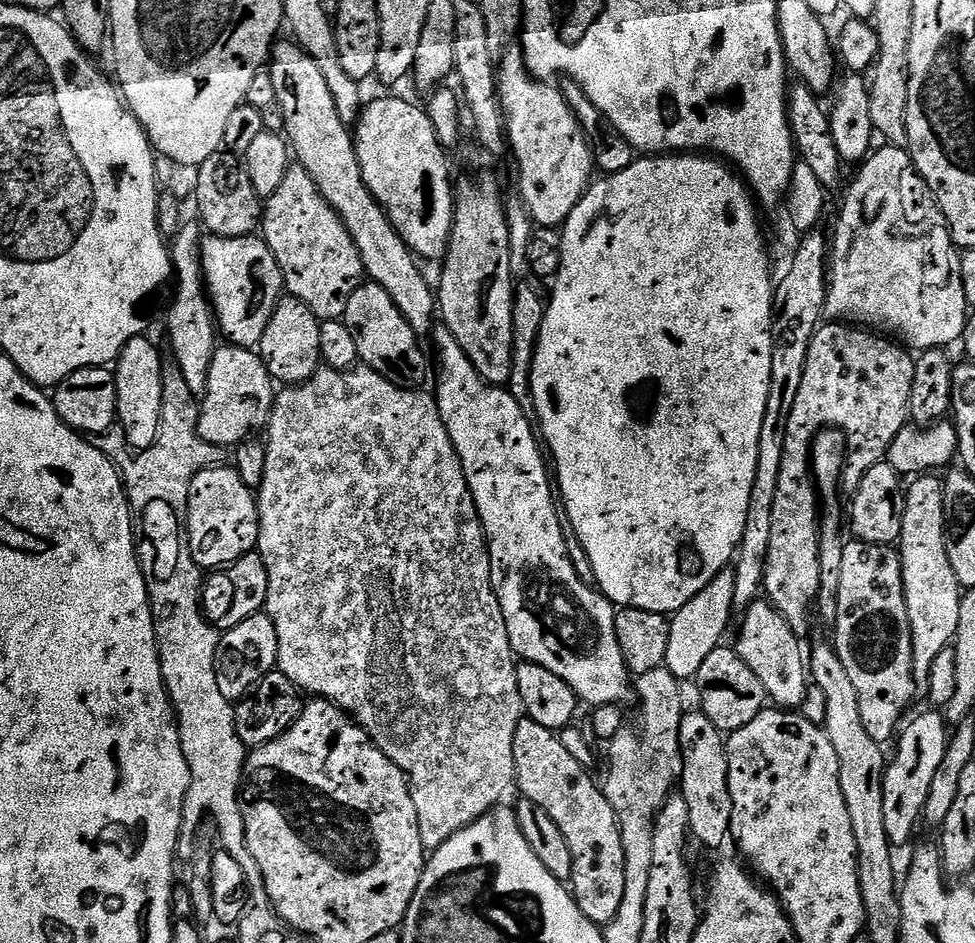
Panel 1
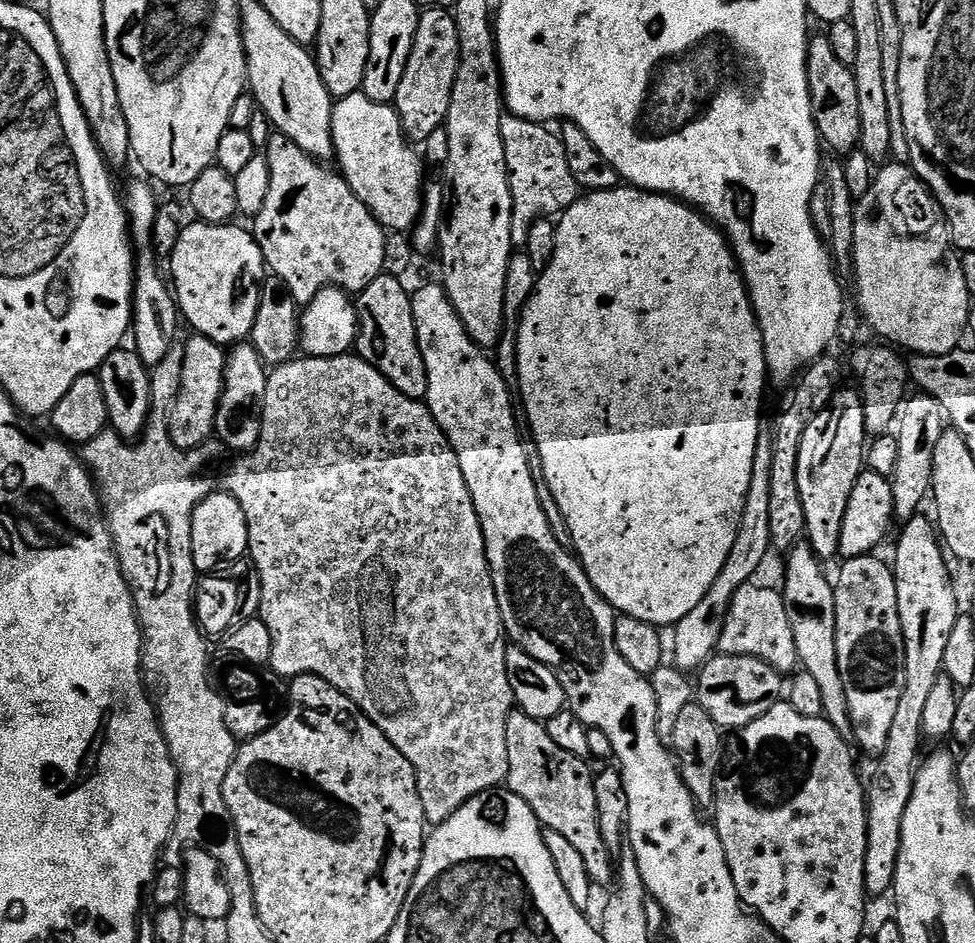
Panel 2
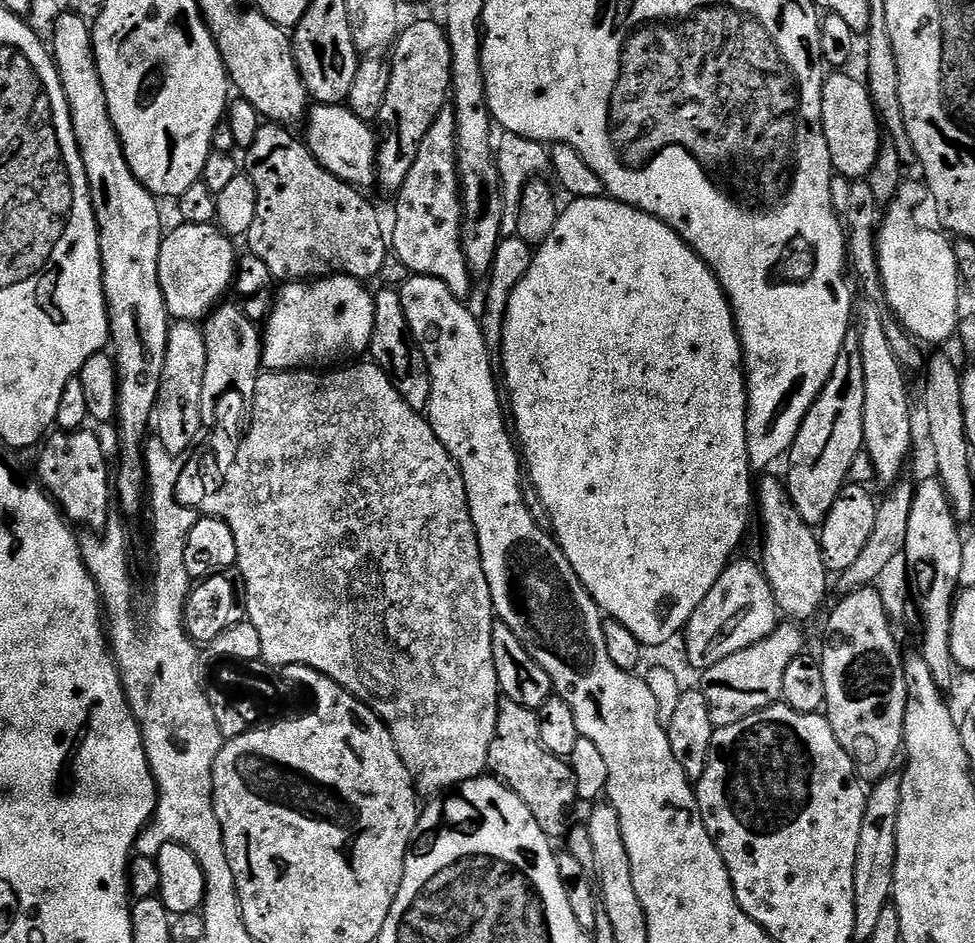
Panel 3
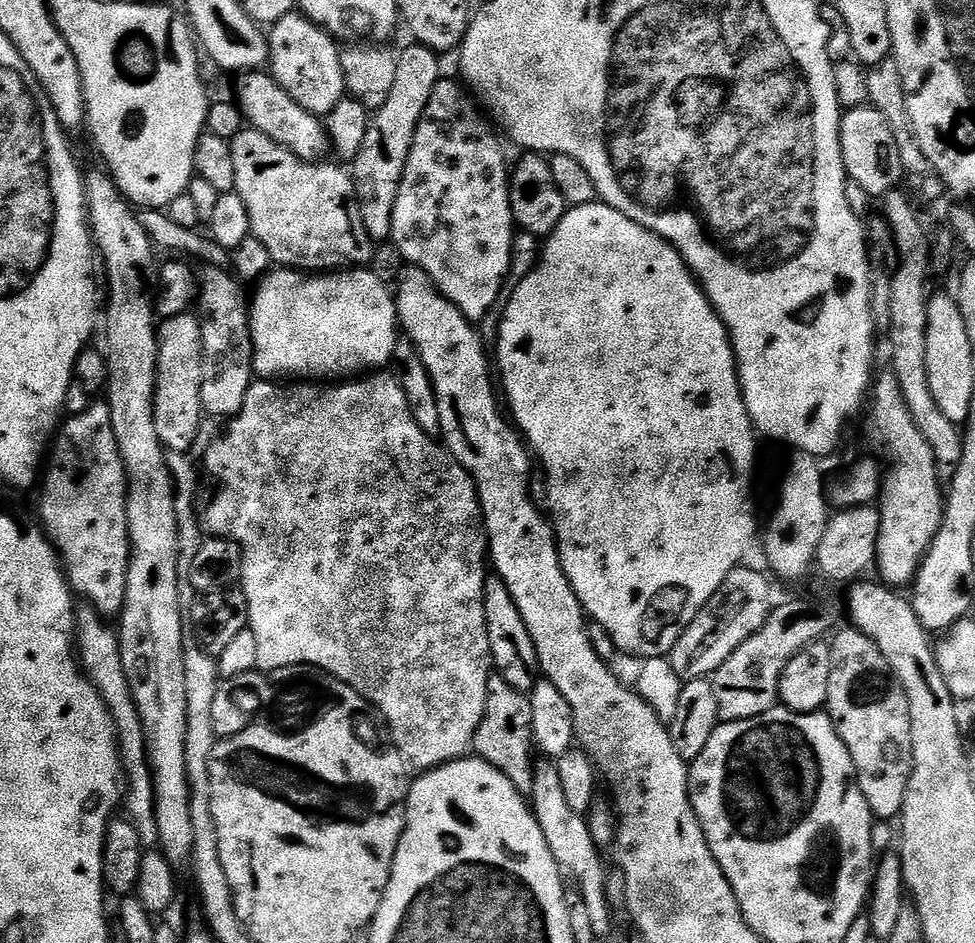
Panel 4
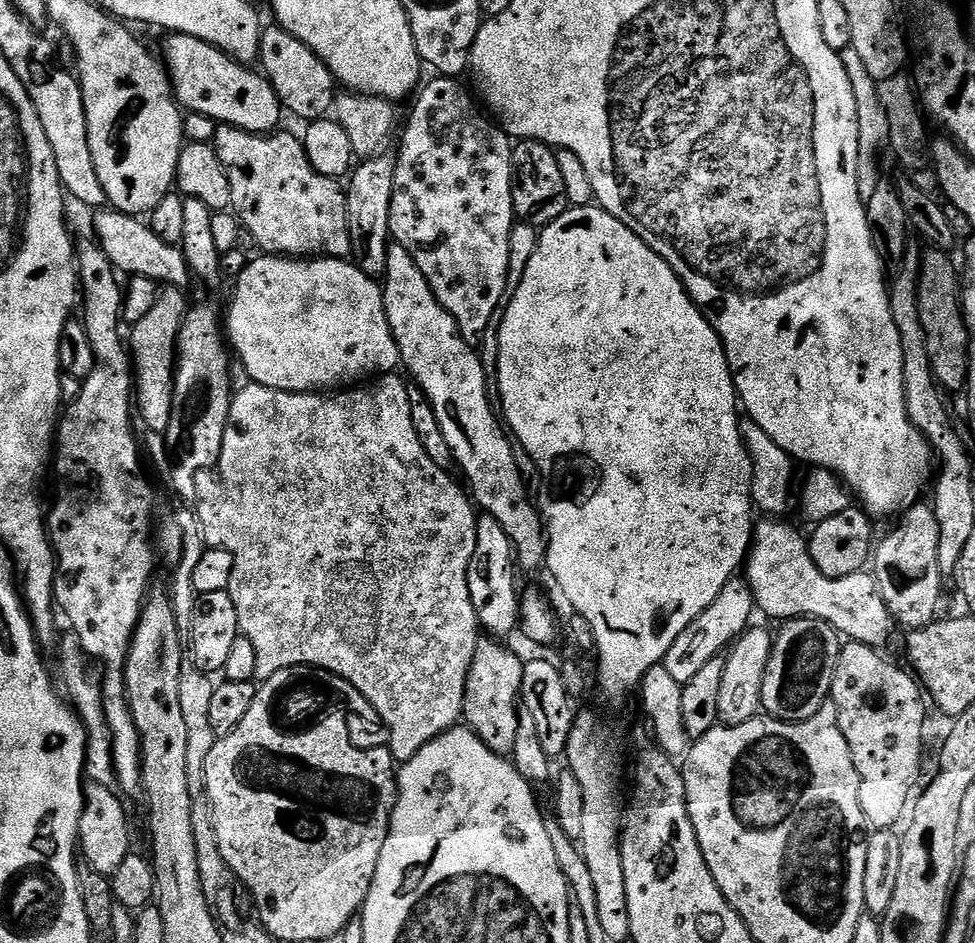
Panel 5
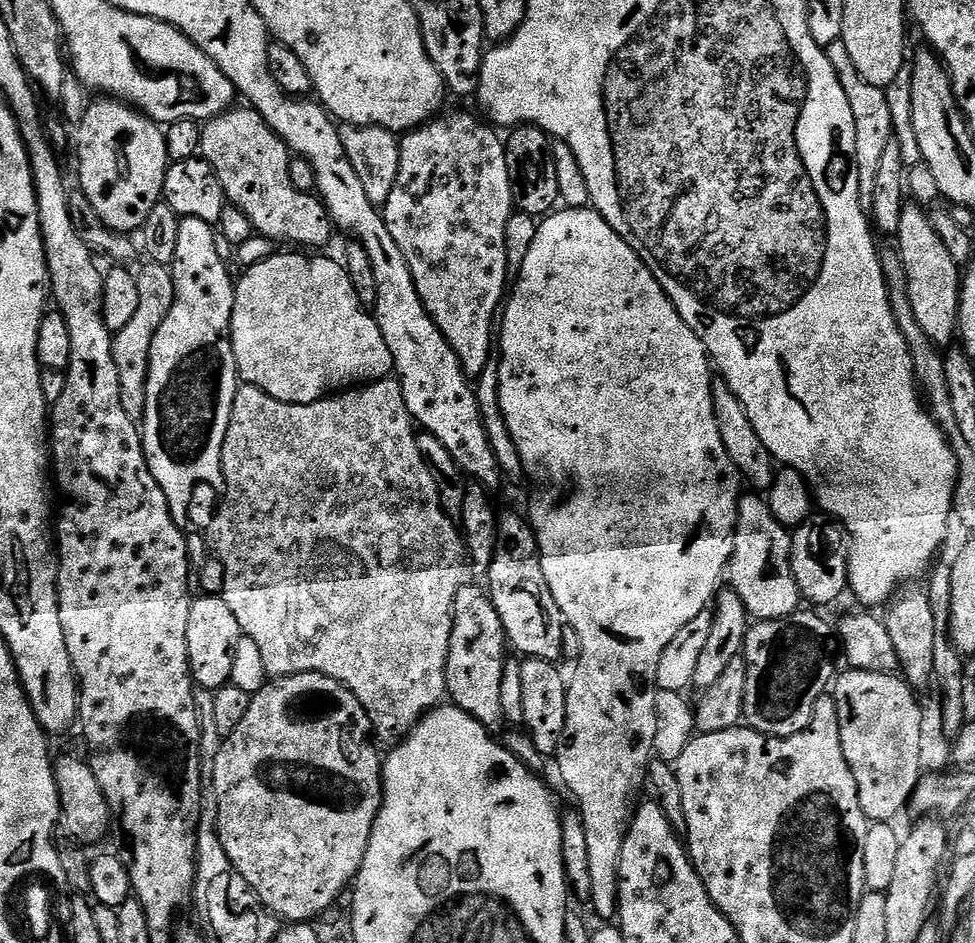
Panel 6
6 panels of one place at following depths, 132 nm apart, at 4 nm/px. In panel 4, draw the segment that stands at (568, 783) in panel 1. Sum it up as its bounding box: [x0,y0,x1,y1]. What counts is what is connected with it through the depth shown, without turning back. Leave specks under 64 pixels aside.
[472,674,534,793]

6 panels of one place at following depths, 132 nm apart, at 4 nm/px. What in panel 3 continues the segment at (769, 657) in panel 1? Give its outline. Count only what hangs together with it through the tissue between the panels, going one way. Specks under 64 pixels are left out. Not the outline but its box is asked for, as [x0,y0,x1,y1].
[682,559,776,670]

